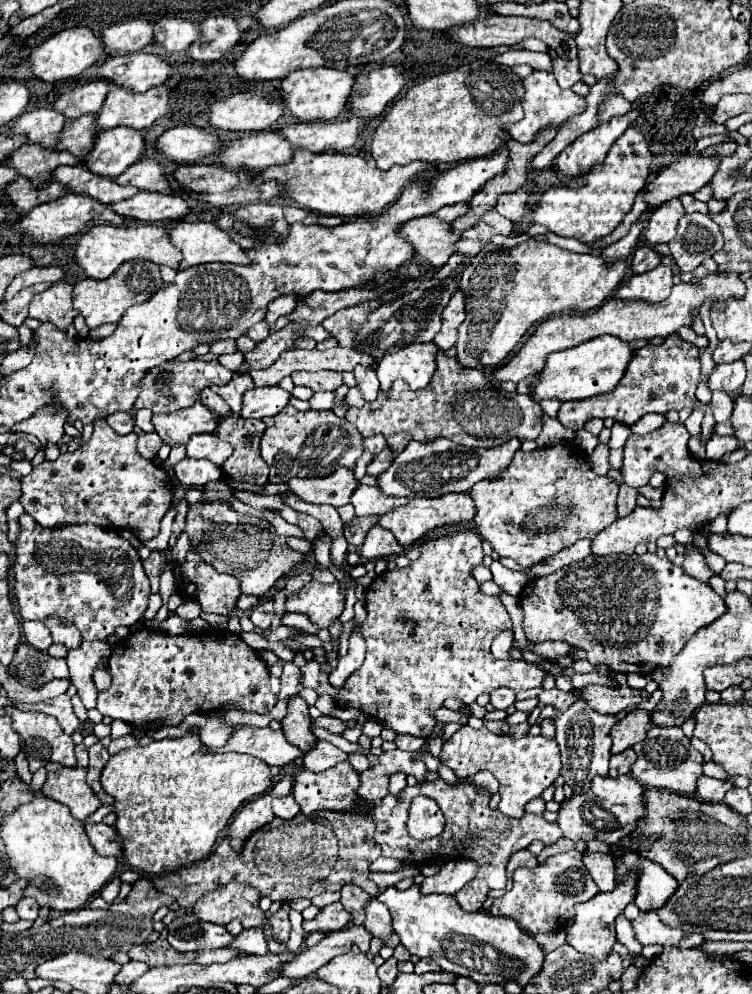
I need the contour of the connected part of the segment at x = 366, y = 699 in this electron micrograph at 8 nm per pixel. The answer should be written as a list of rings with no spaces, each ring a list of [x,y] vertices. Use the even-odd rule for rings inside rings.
[[[460,528],[452,536],[444,536],[420,546],[420,558],[408,568],[388,570],[374,578],[366,590],[366,610],[368,616],[360,628],[366,640],[366,658],[362,668],[358,668],[342,690],[334,690],[328,682],[330,666],[316,660],[302,666],[302,686],[312,688],[318,694],[328,694],[338,698],[338,706],[352,706],[370,718],[380,718],[380,722],[398,734],[412,734],[428,738],[434,730],[434,712],[442,706],[446,698],[460,698],[464,704],[472,704],[480,694],[490,694],[496,688],[512,688],[516,692],[542,686],[544,672],[536,664],[524,660],[498,660],[490,654],[492,640],[502,630],[512,630],[510,616],[500,600],[500,596],[486,596],[480,592],[472,570],[482,564],[482,542],[480,536],[470,528]]]

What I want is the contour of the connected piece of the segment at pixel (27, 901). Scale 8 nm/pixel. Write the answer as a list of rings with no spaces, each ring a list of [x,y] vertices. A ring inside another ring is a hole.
[[[22,898],[16,904],[16,912],[18,912],[18,916],[22,920],[32,920],[34,922],[38,918],[38,910],[40,910],[40,906],[38,906],[38,902],[34,898]]]

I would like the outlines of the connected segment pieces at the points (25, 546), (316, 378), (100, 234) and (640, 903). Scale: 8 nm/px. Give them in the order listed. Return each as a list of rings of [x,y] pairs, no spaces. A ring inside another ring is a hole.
[[[28,514],[20,516],[20,536],[12,560],[16,580],[16,600],[24,620],[44,622],[56,616],[64,622],[74,622],[84,640],[106,640],[118,626],[134,626],[148,606],[150,580],[142,570],[142,560],[136,548],[120,538],[114,530],[102,530],[90,524],[70,524],[66,528],[42,528]]]
[[[332,370],[298,372],[292,374],[292,380],[296,386],[308,386],[314,392],[320,392],[320,390],[336,390],[342,384],[342,374],[334,374]]]
[[[98,224],[86,234],[80,236],[76,246],[76,262],[86,272],[88,278],[104,280],[112,276],[120,264],[128,260],[150,260],[154,264],[166,264],[178,270],[182,262],[180,250],[170,242],[170,230],[164,226],[128,226],[128,228],[114,228],[110,224]]]
[[[626,854],[622,866],[638,866],[638,862],[642,862],[642,878],[638,878],[638,894],[634,904],[640,912],[660,910],[678,890],[678,880],[670,876],[660,864],[638,858],[638,854]]]

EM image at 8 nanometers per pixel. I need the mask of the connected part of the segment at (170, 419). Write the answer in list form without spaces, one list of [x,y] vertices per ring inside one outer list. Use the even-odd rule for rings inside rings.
[[[200,402],[186,410],[170,412],[170,414],[154,414],[152,416],[152,426],[160,434],[160,438],[168,446],[176,444],[186,444],[192,434],[214,434],[218,426],[218,418],[206,410]]]

